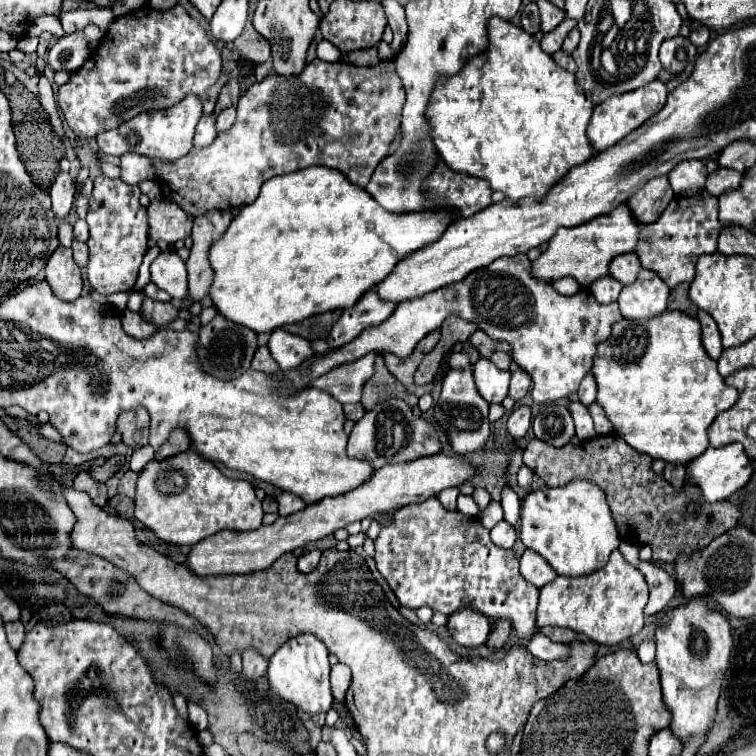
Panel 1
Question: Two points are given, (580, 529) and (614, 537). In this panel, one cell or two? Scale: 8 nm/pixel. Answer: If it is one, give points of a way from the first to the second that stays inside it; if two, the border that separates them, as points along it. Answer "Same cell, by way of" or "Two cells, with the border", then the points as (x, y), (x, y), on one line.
Same cell, by way of (597, 531)

